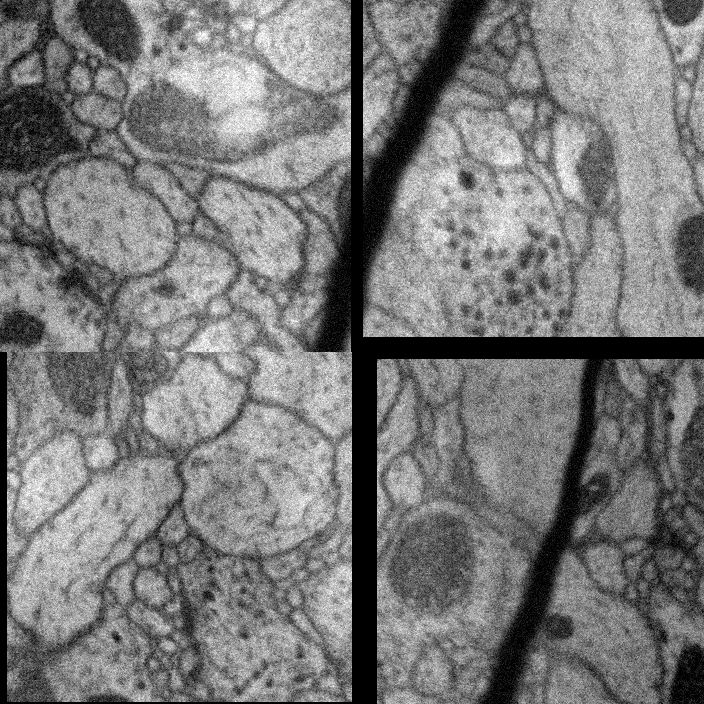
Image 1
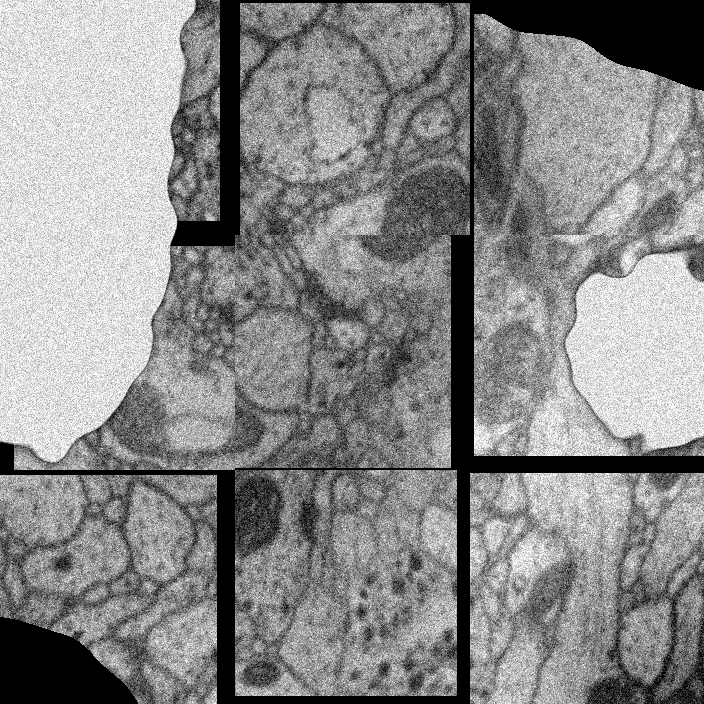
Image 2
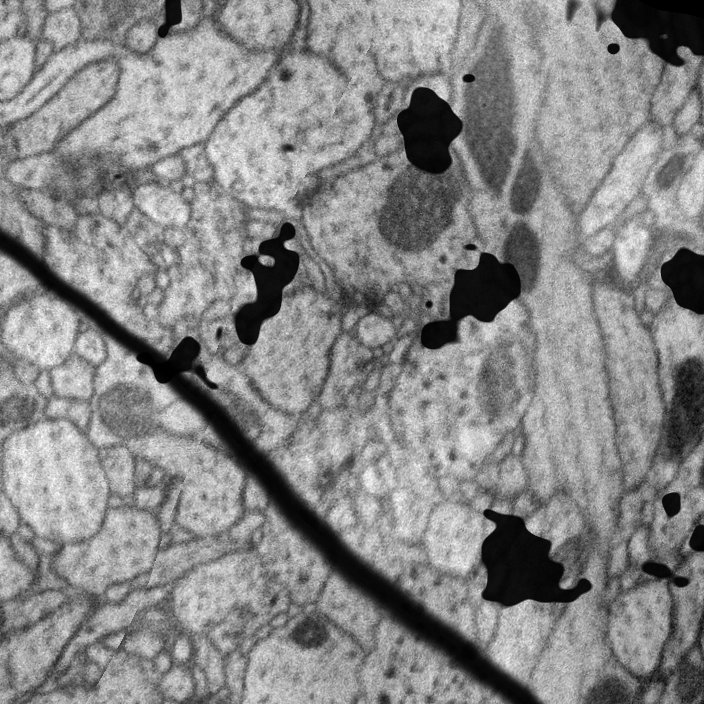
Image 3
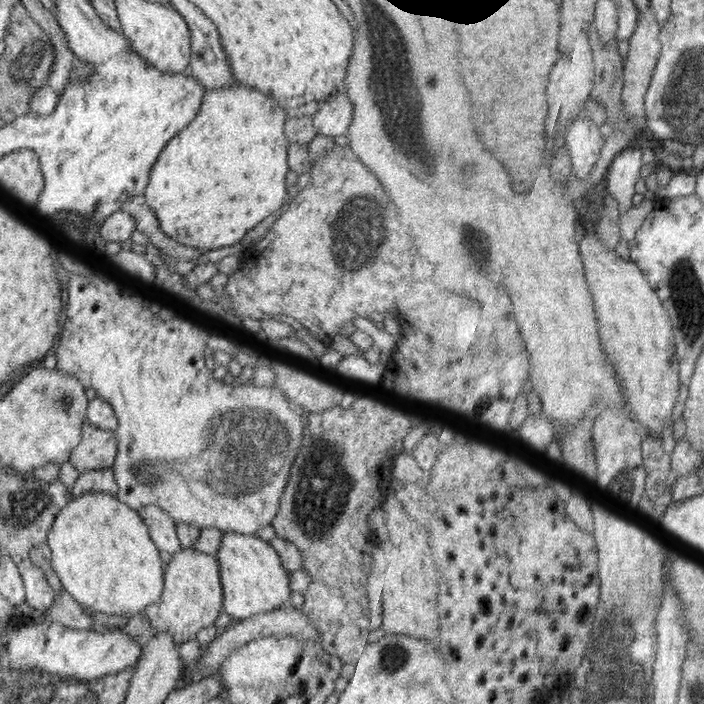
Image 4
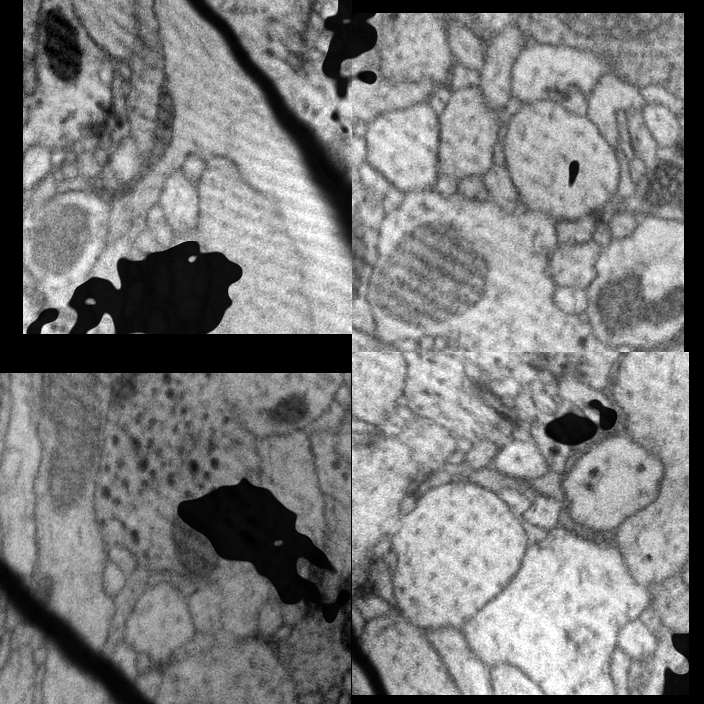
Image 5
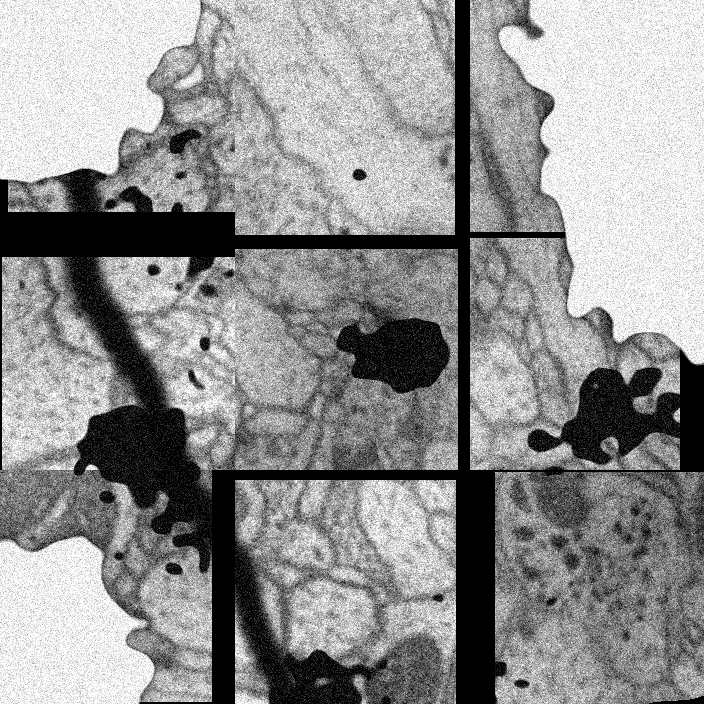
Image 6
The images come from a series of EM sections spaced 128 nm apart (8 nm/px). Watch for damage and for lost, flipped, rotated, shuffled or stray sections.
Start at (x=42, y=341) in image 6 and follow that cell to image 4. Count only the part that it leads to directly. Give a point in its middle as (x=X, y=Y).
(x=8, y=316)

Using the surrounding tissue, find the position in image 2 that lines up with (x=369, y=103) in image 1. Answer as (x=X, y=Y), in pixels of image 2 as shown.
(x=275, y=444)

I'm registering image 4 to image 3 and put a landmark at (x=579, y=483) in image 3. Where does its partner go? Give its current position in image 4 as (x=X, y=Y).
(x=603, y=427)

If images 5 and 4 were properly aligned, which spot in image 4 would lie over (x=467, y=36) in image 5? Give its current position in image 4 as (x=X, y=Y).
(x=192, y=683)

